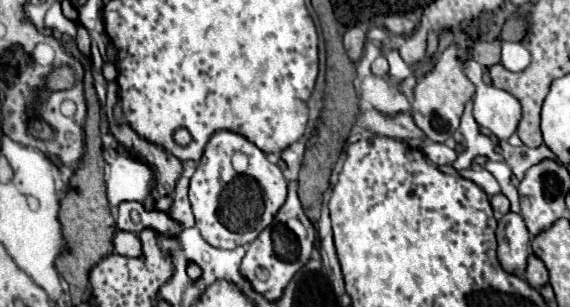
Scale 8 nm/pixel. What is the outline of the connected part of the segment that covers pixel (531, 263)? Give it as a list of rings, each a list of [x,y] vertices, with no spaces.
[[[530,255],[528,257],[528,269],[526,269],[526,281],[528,285],[532,285],[534,289],[540,289],[548,283],[548,271],[544,267],[544,263],[536,257],[536,255]]]

